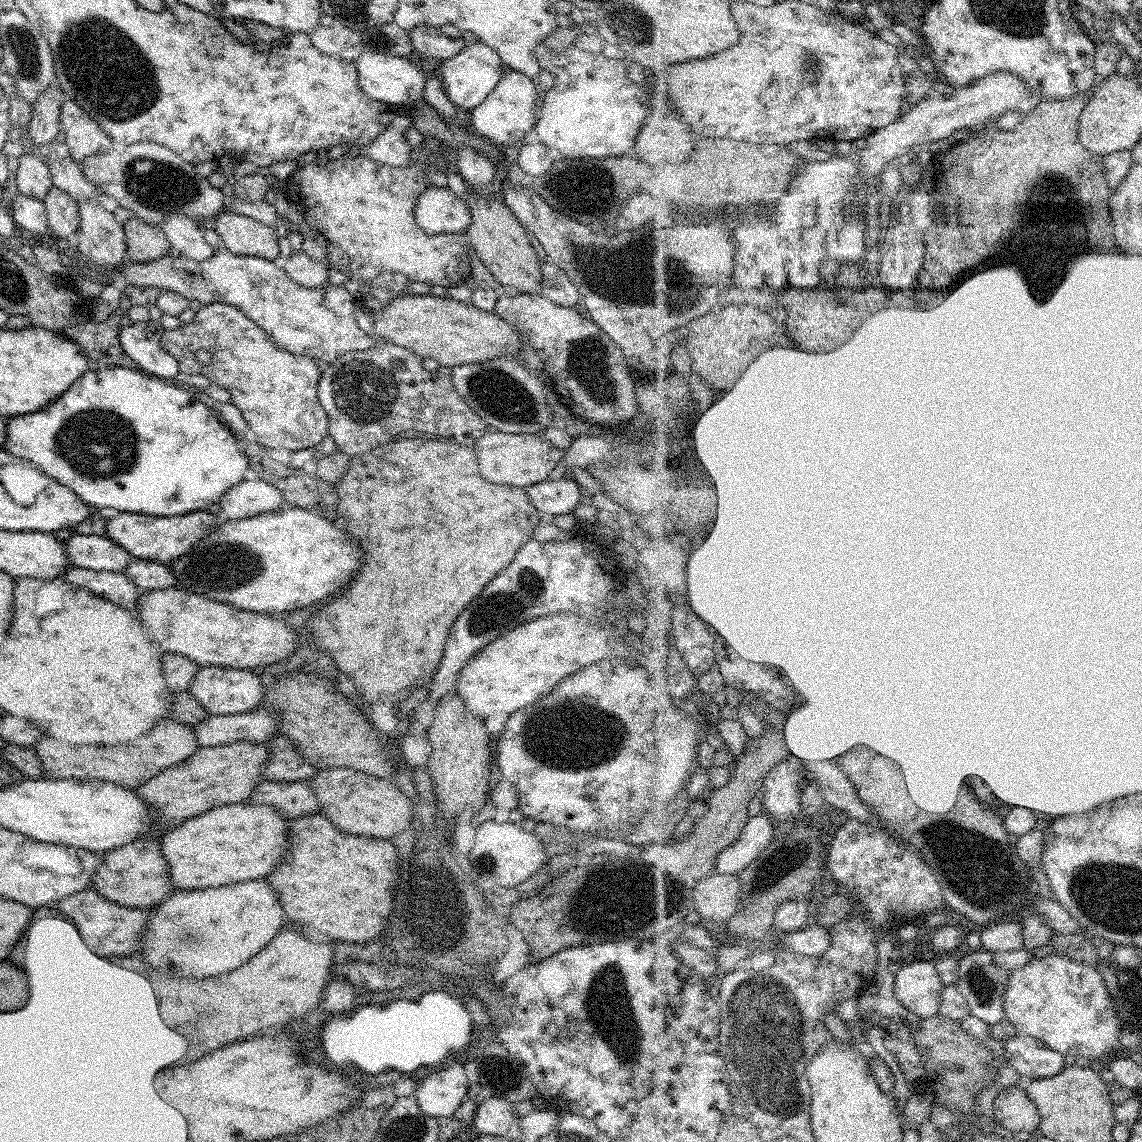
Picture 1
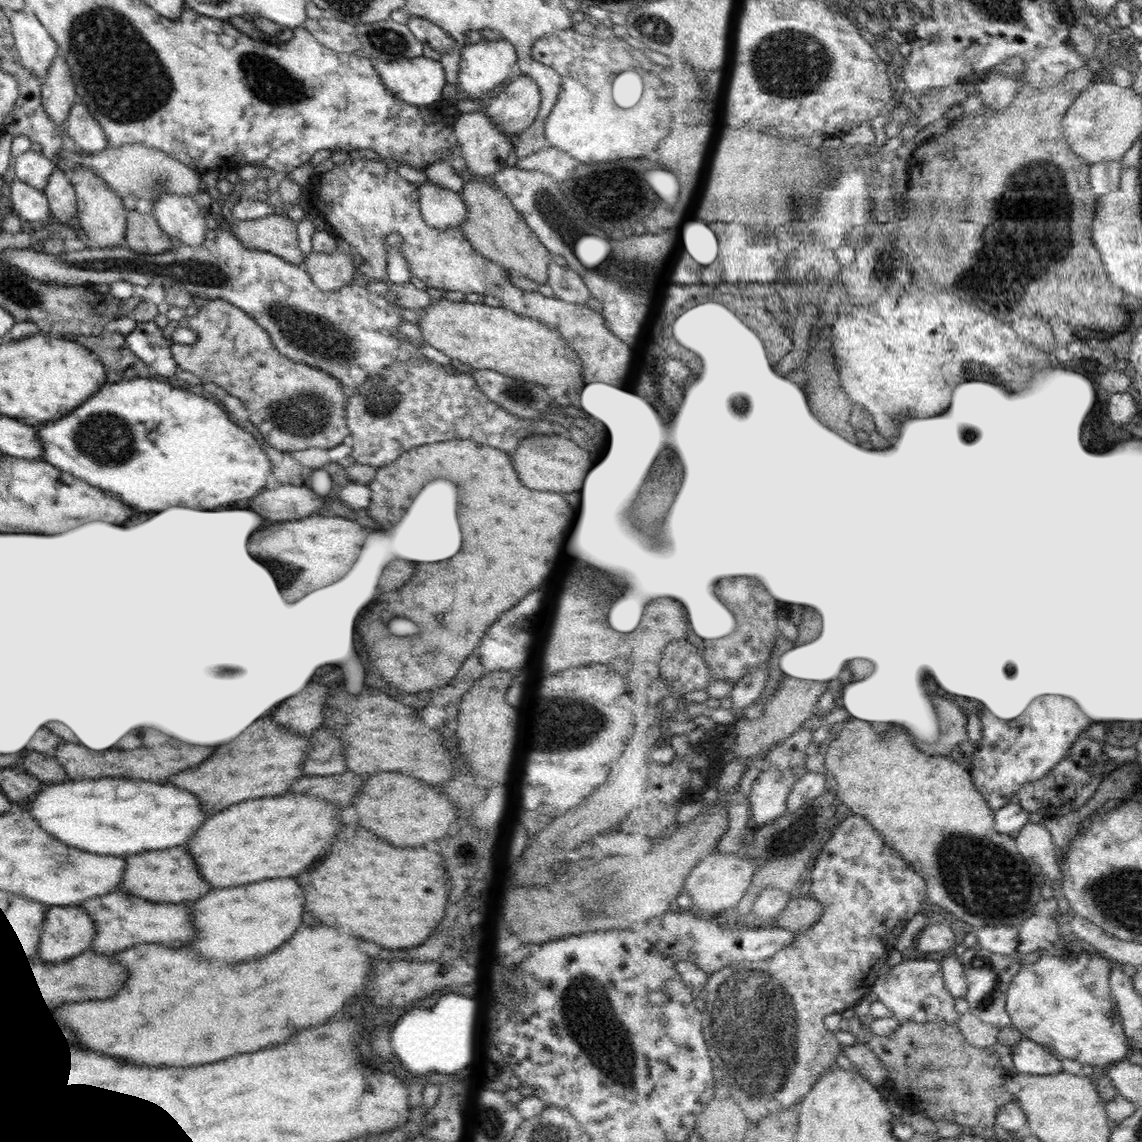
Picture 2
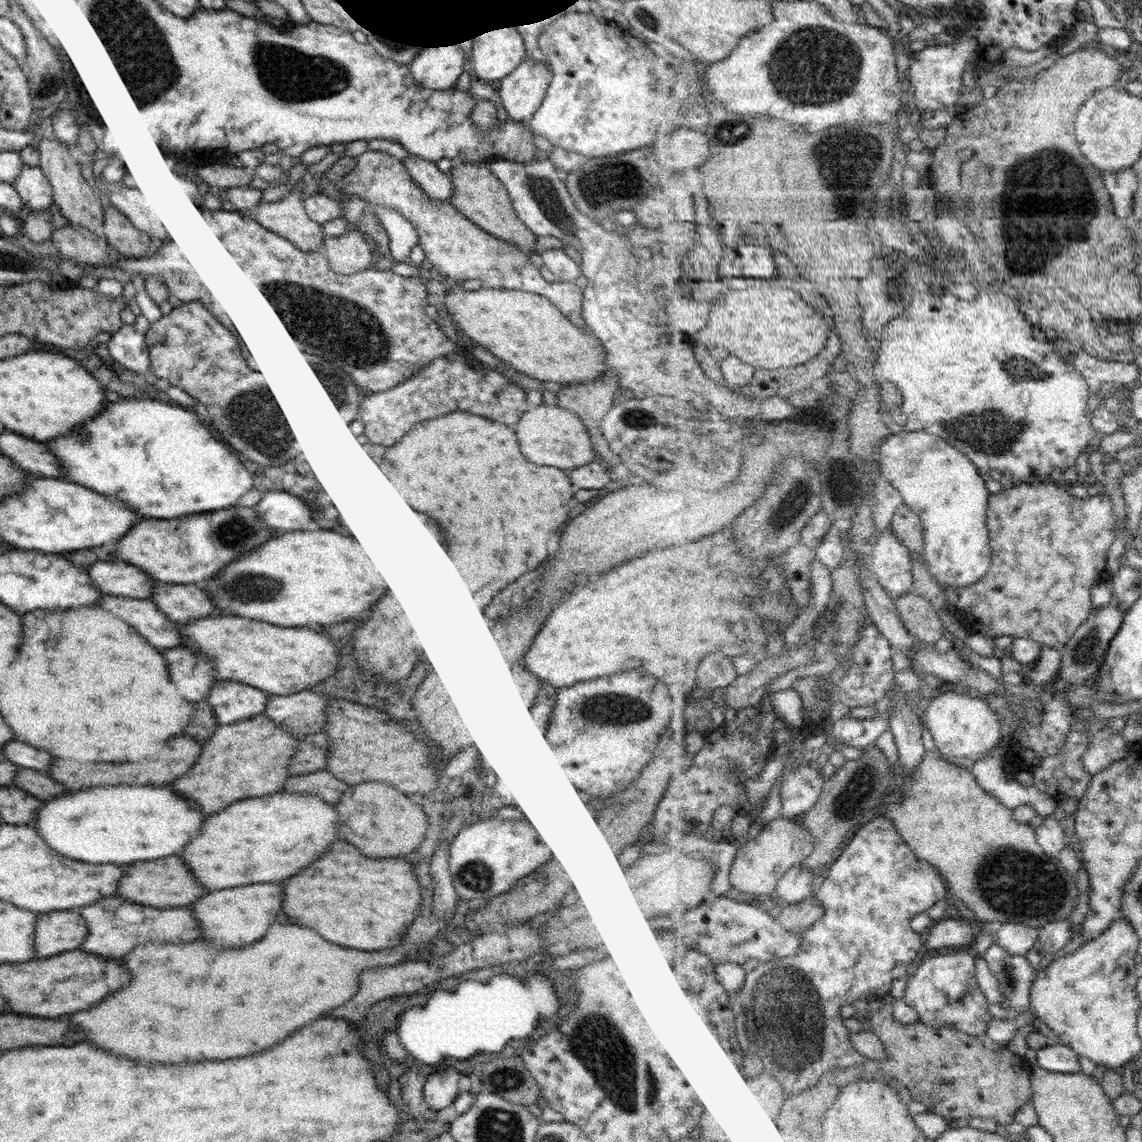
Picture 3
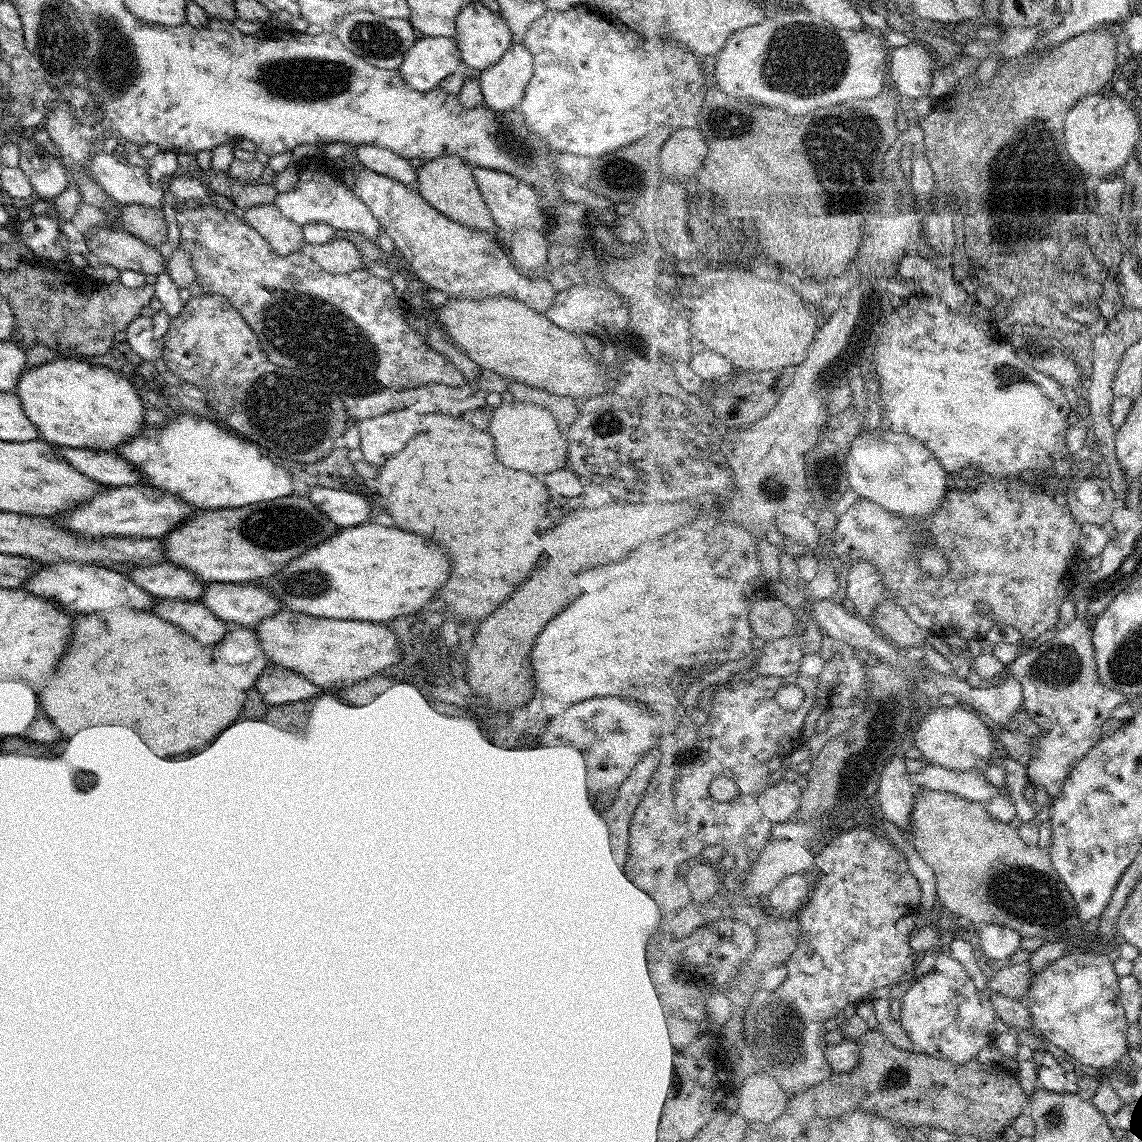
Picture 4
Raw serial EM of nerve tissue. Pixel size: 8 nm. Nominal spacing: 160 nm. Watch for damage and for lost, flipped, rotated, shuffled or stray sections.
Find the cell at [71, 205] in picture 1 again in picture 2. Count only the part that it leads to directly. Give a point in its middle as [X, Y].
[61, 201]

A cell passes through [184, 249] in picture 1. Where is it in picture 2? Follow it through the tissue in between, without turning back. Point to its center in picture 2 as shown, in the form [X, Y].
[179, 218]

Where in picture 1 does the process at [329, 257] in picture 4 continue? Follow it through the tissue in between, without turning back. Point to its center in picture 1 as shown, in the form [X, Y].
[310, 274]

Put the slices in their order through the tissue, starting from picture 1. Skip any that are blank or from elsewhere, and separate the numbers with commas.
1, 2, 3, 4

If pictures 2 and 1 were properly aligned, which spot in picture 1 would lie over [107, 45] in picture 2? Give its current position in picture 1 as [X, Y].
[101, 44]

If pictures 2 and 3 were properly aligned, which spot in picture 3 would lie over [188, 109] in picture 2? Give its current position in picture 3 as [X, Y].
[195, 98]

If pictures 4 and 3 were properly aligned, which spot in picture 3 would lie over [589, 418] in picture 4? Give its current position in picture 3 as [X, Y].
[619, 411]

